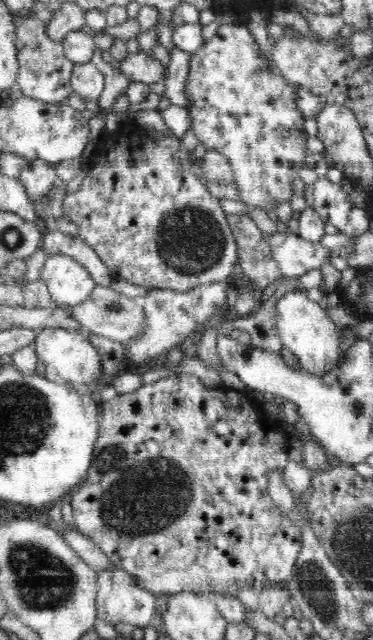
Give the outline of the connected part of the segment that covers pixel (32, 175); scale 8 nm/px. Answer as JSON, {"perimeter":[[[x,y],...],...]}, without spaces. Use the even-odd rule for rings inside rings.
{"perimeter":[[[45,160],[28,161],[18,180],[24,185],[31,199],[41,199],[47,195],[53,187],[53,181],[57,179],[56,164],[50,164]]]}

